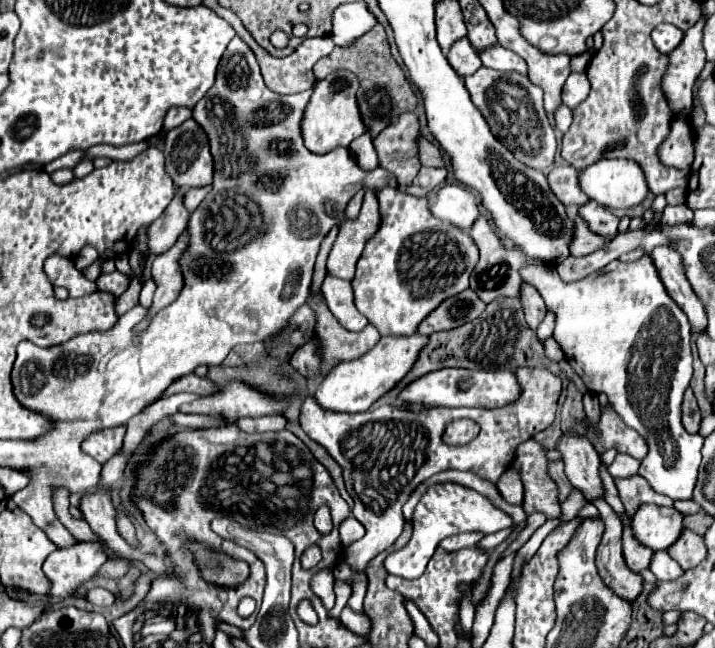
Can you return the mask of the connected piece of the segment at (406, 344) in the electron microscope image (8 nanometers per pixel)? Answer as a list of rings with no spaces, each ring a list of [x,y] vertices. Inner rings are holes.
[[[411,335],[411,337],[381,337],[373,349],[365,355],[339,363],[331,373],[327,373],[321,383],[317,385],[315,399],[327,411],[341,411],[341,413],[361,413],[367,411],[379,397],[391,391],[411,369],[417,361],[421,347],[429,343],[425,335]]]

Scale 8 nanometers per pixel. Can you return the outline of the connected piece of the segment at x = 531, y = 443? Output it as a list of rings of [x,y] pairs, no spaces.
[[[529,439],[517,447],[513,467],[521,471],[521,481],[525,487],[523,509],[527,515],[543,511],[547,517],[557,517],[559,507],[559,487],[553,481],[547,467],[547,447],[535,439]]]

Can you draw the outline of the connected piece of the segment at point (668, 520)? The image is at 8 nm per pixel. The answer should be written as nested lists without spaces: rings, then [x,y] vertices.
[[[641,505],[633,515],[635,537],[653,551],[667,551],[683,533],[683,515],[673,507]]]

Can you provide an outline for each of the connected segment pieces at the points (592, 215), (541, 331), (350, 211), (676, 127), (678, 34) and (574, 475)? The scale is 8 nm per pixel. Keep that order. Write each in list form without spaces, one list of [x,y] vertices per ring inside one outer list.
[[[591,201],[591,203],[583,205],[583,207],[579,207],[577,213],[589,223],[591,231],[597,231],[597,235],[613,237],[617,233],[619,219],[613,213],[609,213],[605,207],[601,207],[599,203]]]
[[[547,313],[547,317],[543,319],[543,323],[541,323],[539,329],[537,329],[537,339],[539,339],[539,343],[543,343],[543,341],[549,339],[551,335],[553,335],[553,315]]]
[[[365,188],[359,190],[357,194],[351,199],[346,208],[346,215],[350,219],[355,219],[360,211],[363,195],[365,194]]]
[[[675,119],[667,141],[659,149],[659,157],[665,165],[688,171],[693,163],[693,135],[685,119]]]
[[[657,25],[651,33],[653,43],[661,53],[671,53],[683,41],[683,35],[685,33],[675,25]]]
[[[565,433],[557,449],[563,453],[565,463],[565,475],[571,481],[571,485],[583,493],[583,497],[593,503],[595,499],[601,499],[605,495],[603,481],[599,477],[599,455],[593,451],[591,443],[577,433]]]

